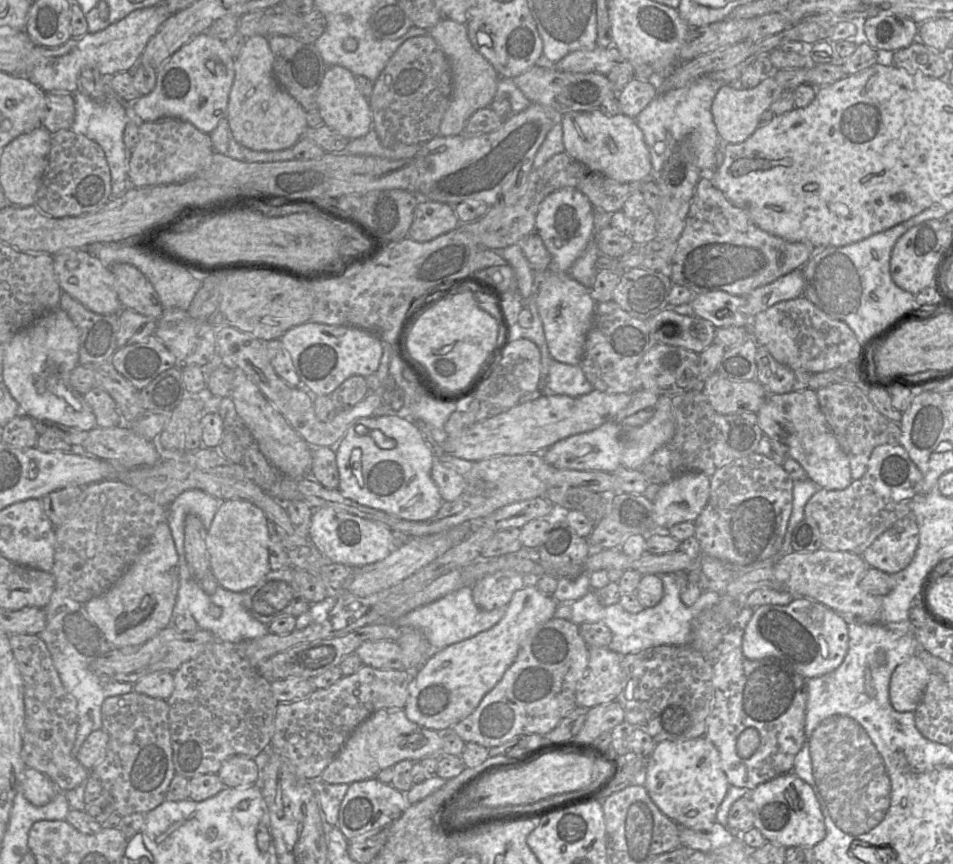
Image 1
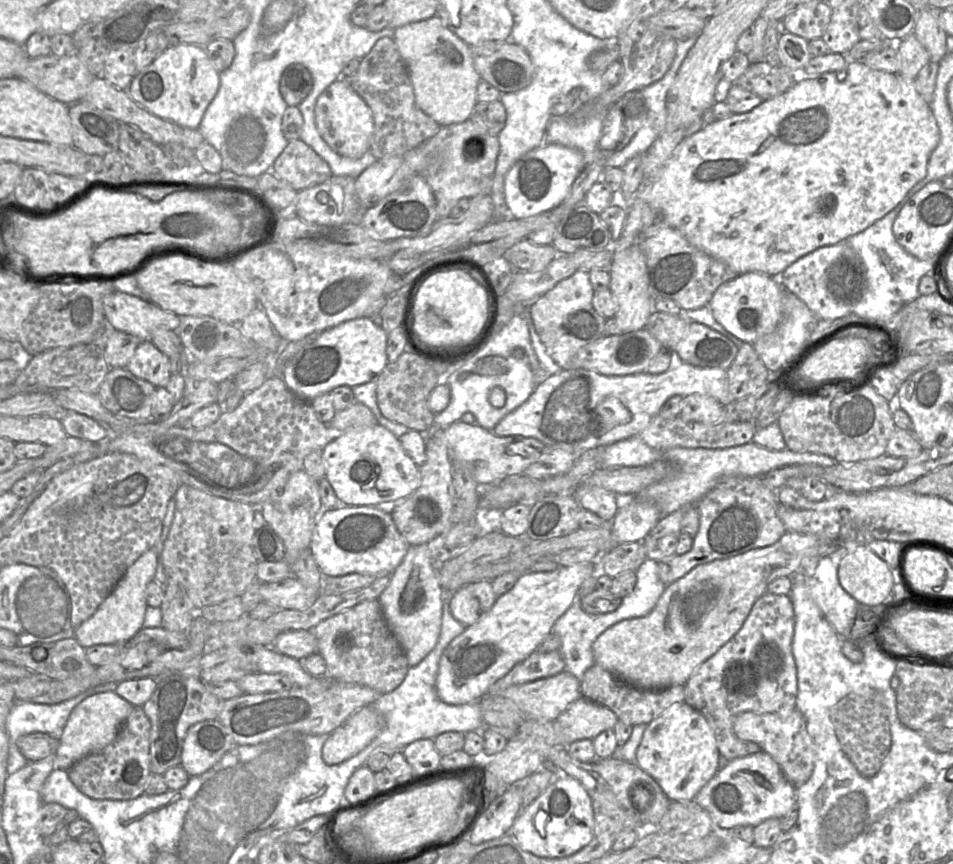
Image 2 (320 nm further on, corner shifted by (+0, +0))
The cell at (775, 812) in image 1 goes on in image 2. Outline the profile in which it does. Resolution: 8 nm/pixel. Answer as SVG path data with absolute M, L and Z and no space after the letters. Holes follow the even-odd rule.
M763 751L727 762L697 793L694 800L710 814L714 827L724 829L739 825L754 827L769 818L780 819L797 808L796 788L785 778L776 761Z

